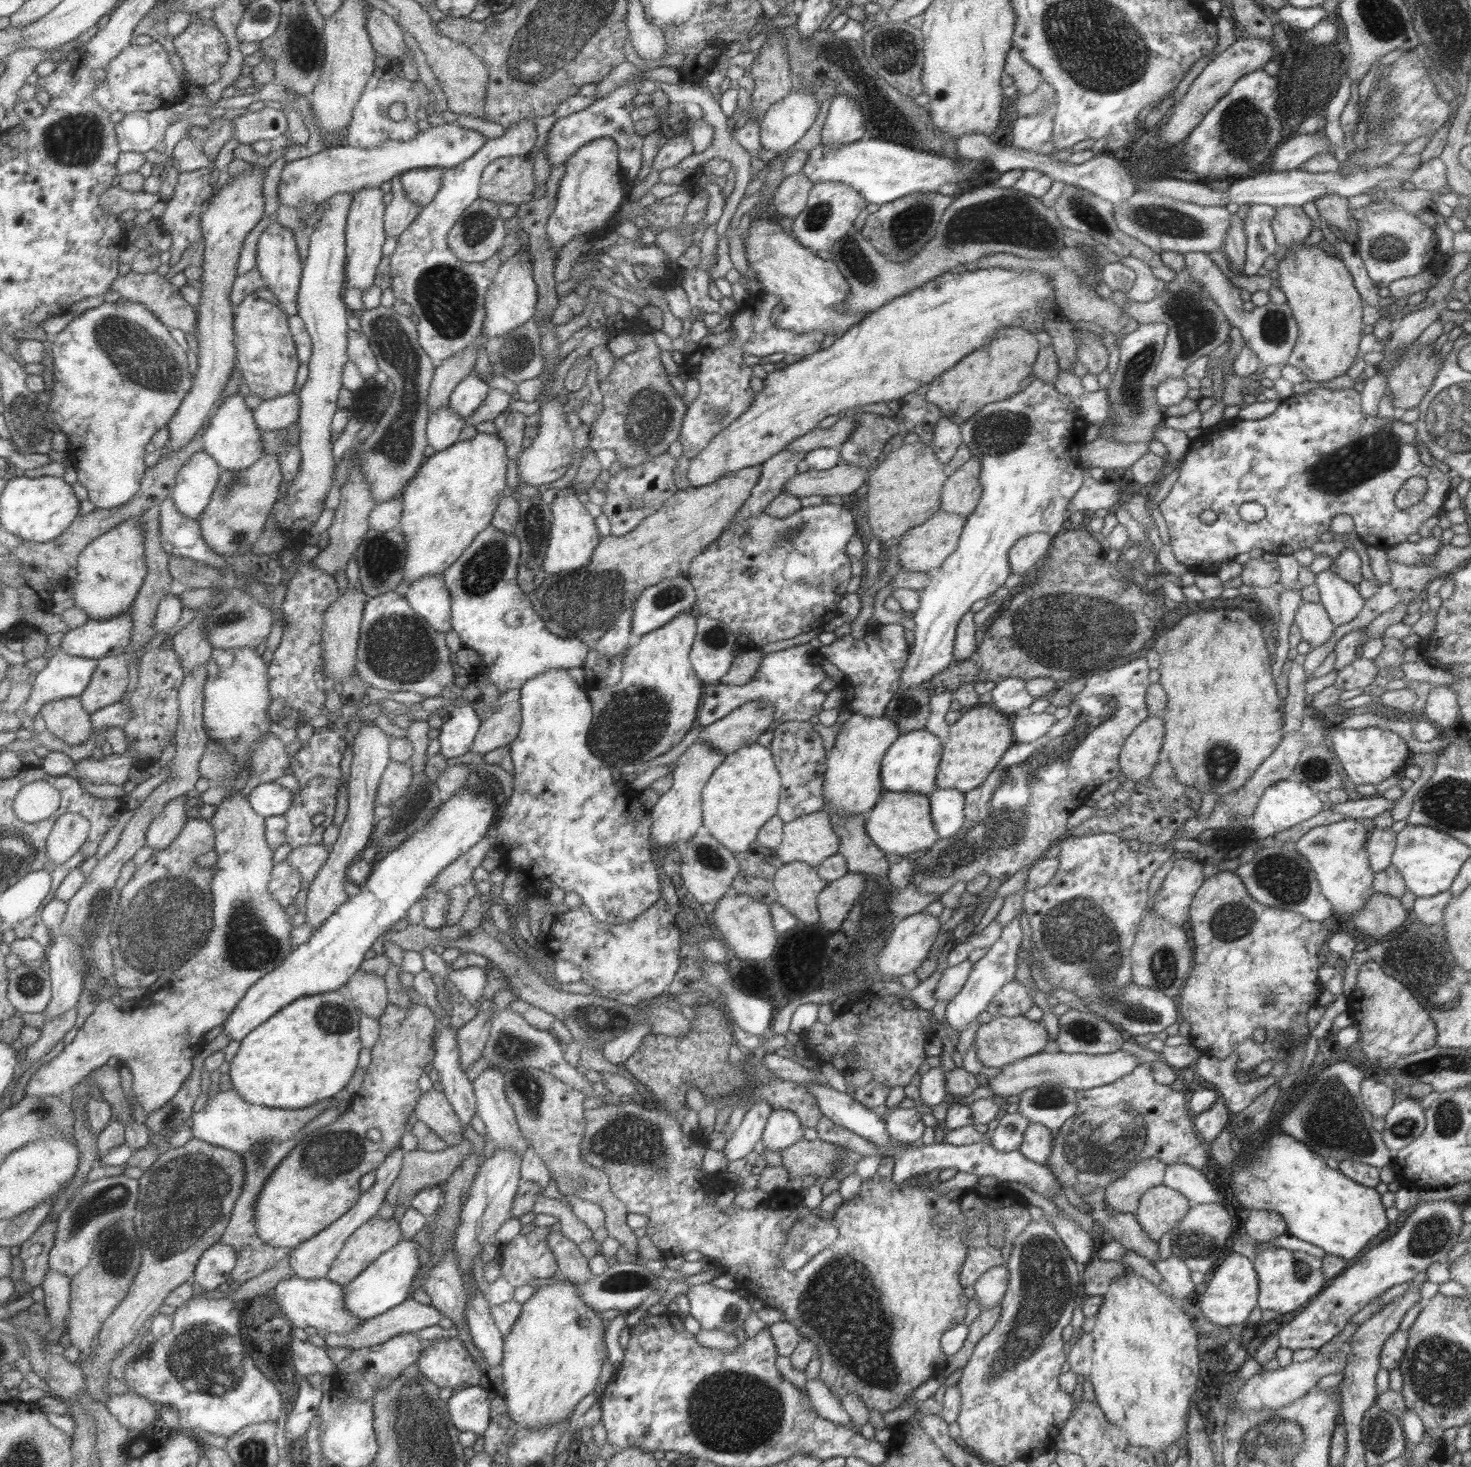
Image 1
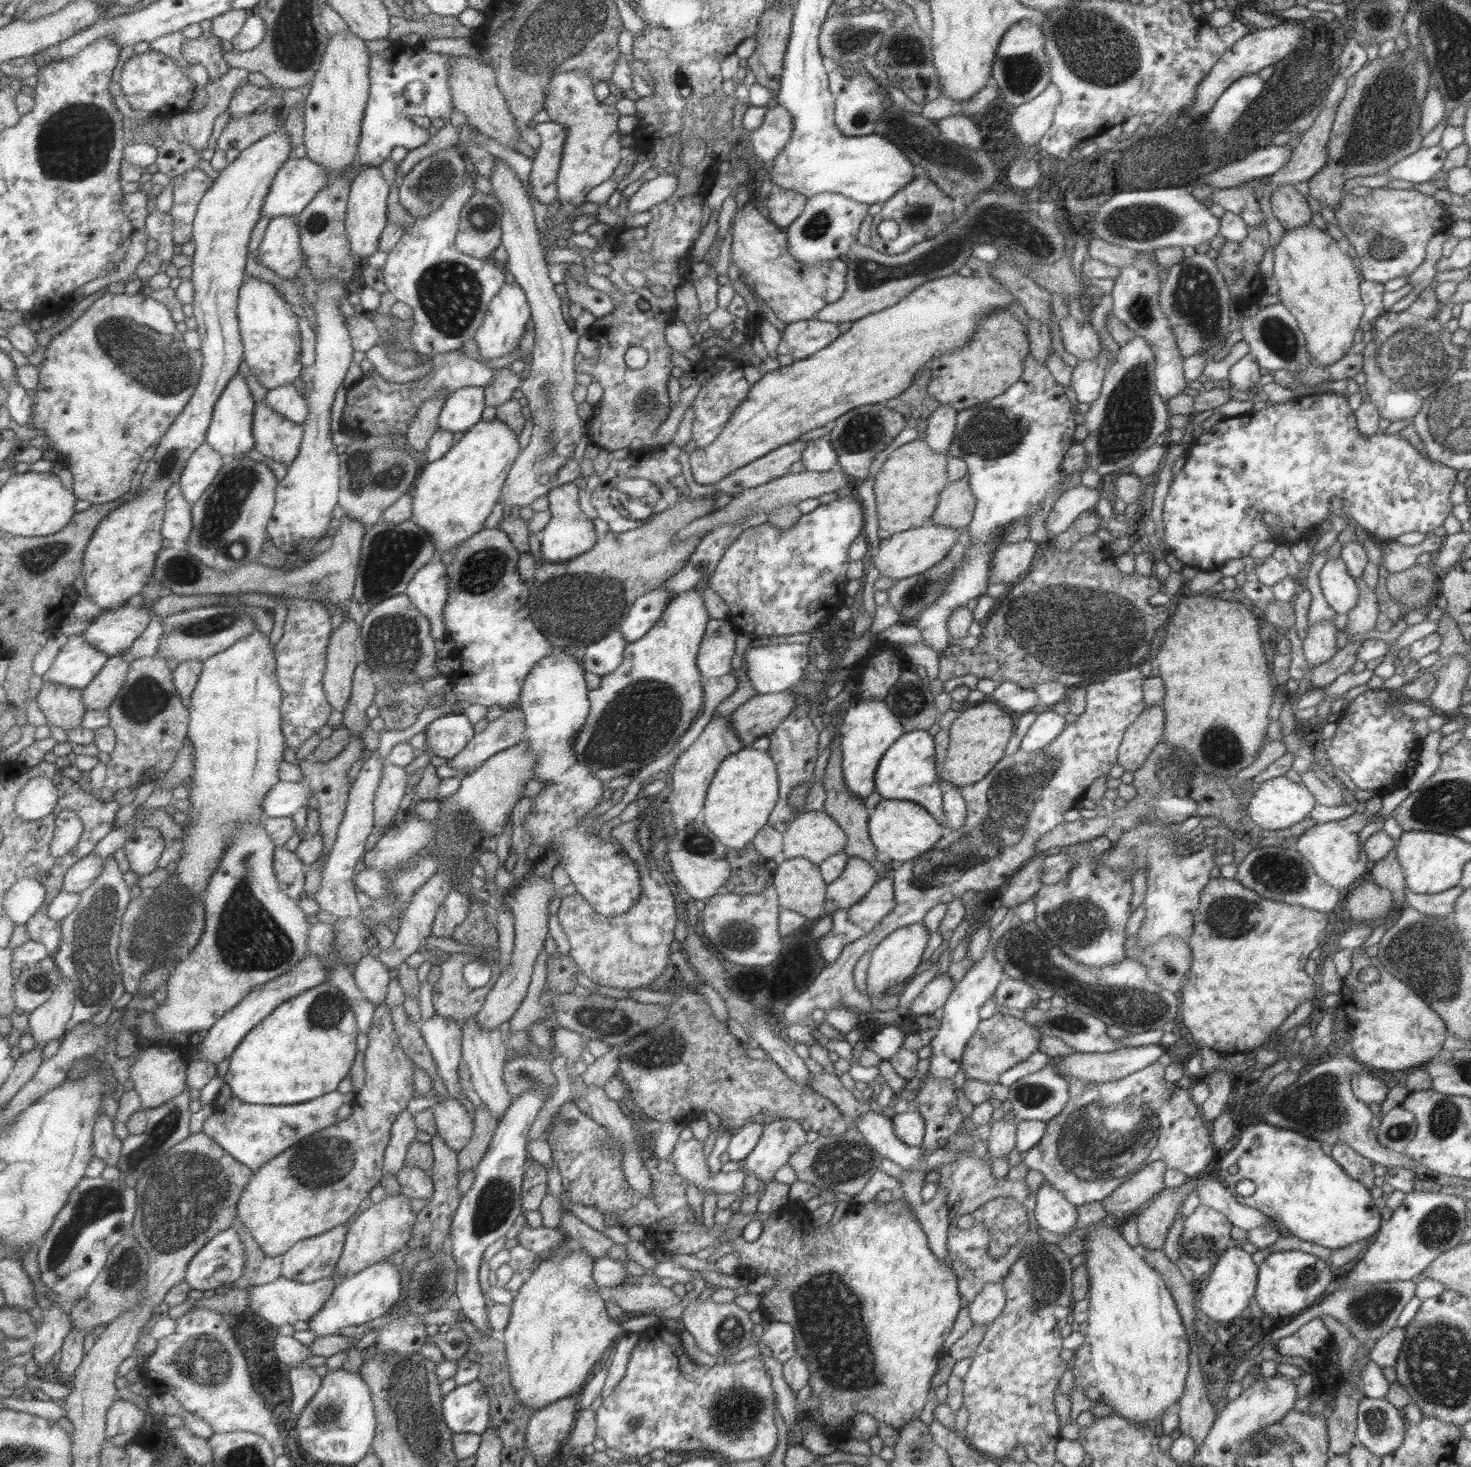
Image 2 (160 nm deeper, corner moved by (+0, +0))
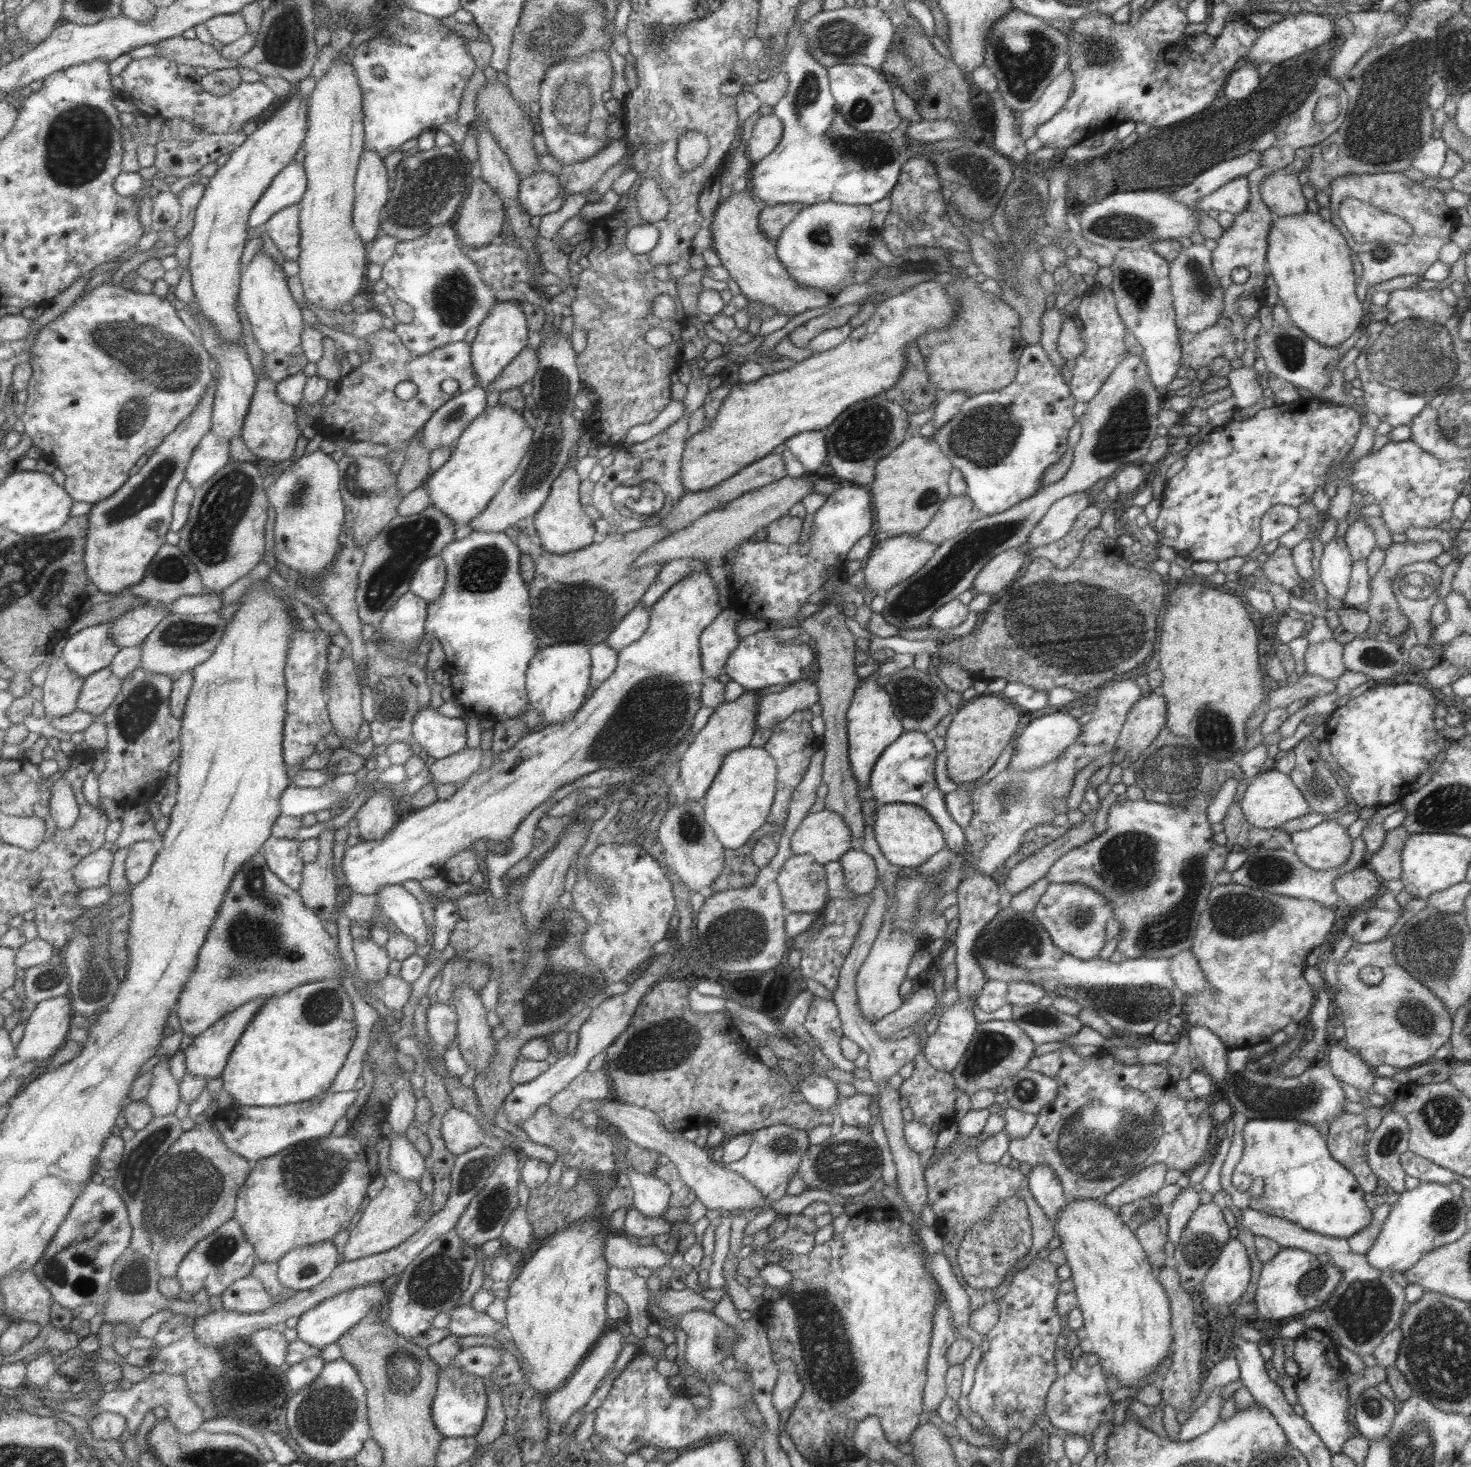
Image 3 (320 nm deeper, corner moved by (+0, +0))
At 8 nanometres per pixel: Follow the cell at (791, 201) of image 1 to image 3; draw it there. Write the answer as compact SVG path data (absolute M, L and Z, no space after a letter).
M776 204L760 209L758 228L769 239L775 241L786 224L803 208L803 204Z

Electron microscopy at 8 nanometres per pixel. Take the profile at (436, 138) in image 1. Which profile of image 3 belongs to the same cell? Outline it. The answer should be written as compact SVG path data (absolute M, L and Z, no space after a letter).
M293 161L275 178L265 196L257 202L248 223L252 228L263 228L273 215L284 208L303 201L308 190L308 175L304 163Z

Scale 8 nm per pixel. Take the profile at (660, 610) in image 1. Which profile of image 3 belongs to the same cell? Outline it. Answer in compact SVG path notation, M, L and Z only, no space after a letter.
M641 604L633 607L604 638L604 643L617 653L628 644L635 642L647 626L649 609L650 607L641 607Z

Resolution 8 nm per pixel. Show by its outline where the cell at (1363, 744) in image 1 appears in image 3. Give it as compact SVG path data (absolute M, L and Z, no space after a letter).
M1400 680L1380 681L1377 687L1369 685L1368 689L1366 689L1362 694L1350 698L1345 704L1343 704L1343 706L1338 706L1331 714L1329 714L1327 721L1324 723L1325 738L1323 740L1325 740L1330 747L1330 758L1334 759L1338 766L1343 768L1343 770L1345 770L1345 772L1350 776L1350 781L1344 785L1344 787L1353 808L1363 809L1372 807L1377 809L1379 807L1399 802L1403 796L1409 794L1409 792L1413 790L1411 786L1413 786L1414 780L1417 776L1419 776L1419 774L1428 767L1428 764L1431 764L1433 760L1435 760L1435 756L1446 747L1447 739L1437 731L1434 725L1433 708L1435 708L1438 703L1439 695L1427 687Z

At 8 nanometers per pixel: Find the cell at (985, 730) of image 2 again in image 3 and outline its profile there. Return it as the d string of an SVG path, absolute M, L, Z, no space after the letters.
M997 694L975 696L957 709L944 736L944 764L949 780L957 784L972 783L984 775L1014 738L1018 718L1017 710Z

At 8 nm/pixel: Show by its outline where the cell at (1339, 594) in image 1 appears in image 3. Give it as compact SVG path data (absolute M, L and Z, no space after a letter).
M1334 535L1323 546L1319 566L1319 581L1325 586L1327 596L1342 600L1349 584L1351 568L1352 560L1345 539Z

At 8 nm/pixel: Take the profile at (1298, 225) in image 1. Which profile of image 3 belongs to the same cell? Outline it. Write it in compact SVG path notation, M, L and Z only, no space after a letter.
M1289 164L1269 174L1259 188L1261 200L1269 207L1274 217L1301 214L1307 211L1306 199L1301 193L1298 176Z

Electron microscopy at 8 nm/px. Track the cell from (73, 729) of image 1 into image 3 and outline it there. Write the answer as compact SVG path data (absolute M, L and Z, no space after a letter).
M59 657L49 670L43 687L43 704L47 718L69 716L78 709L81 691L86 679L79 678Z

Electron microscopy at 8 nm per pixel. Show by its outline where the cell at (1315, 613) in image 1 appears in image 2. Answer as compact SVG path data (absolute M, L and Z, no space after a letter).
M1314 622L1307 627L1306 637L1302 639L1302 652L1308 667L1317 667L1331 660L1338 649L1333 622Z

